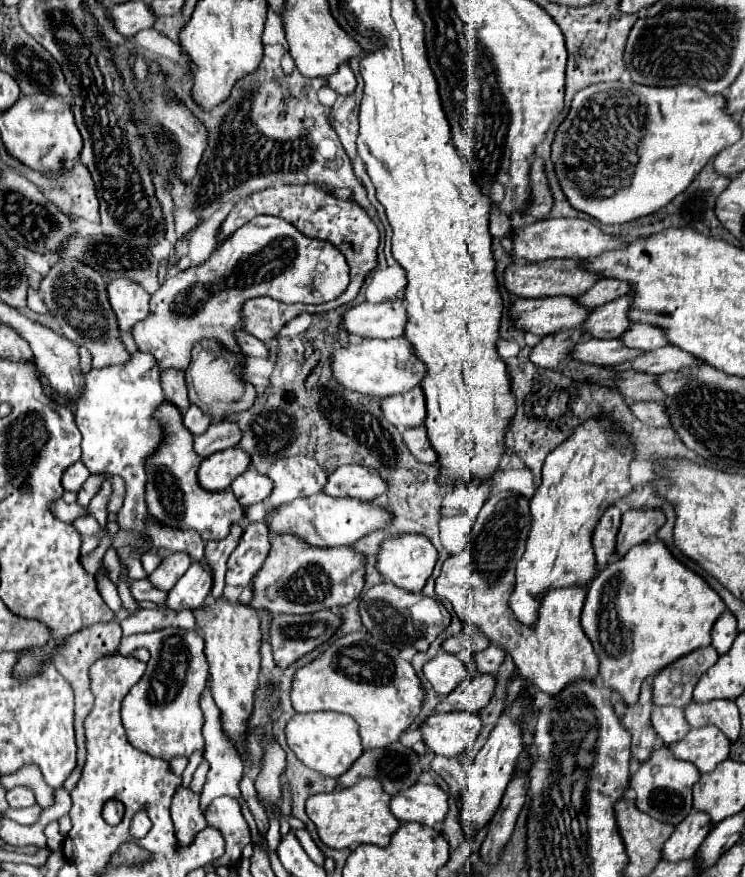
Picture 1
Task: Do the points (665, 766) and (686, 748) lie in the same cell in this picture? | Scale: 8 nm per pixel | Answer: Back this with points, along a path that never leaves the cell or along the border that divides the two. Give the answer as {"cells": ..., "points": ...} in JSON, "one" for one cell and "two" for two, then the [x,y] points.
{"cells":"two","points":[[668,746],[668,750],[671,750],[672,758],[679,759],[680,762],[692,763],[692,766],[695,766],[696,770],[699,770],[700,774]]}

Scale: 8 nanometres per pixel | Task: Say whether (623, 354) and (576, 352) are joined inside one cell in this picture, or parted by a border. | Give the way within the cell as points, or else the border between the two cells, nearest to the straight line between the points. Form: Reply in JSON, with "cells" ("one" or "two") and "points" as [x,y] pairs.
{"cells":"one","points":[[593,351]]}

